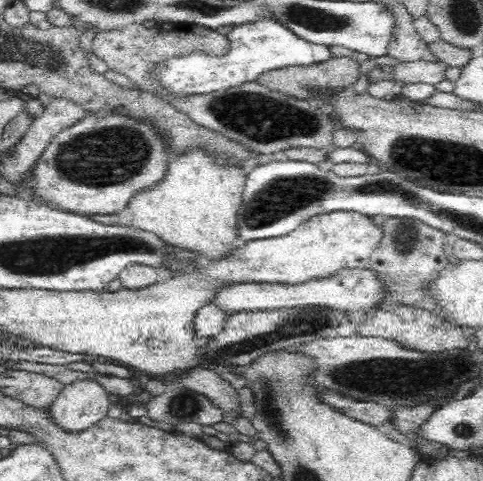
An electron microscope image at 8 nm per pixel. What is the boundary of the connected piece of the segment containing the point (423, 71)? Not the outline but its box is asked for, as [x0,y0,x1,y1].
[387,61,449,86]

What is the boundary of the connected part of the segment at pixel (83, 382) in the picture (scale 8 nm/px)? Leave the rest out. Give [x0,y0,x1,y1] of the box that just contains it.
[50,373,110,430]

